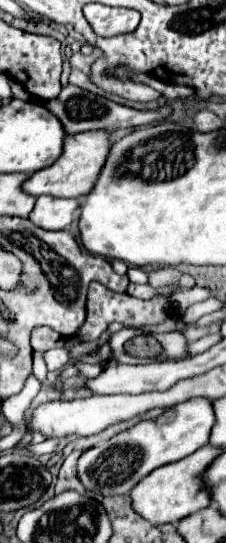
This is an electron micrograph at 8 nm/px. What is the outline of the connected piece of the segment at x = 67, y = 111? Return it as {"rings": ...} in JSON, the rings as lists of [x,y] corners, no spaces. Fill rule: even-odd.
{"rings":[[[66,85],[62,87],[62,93],[48,101],[46,107],[64,123],[64,129],[68,133],[84,133],[84,131],[92,131],[92,129],[106,129],[106,131],[116,131],[116,129],[122,129],[122,127],[142,127],[142,125],[148,125],[152,121],[162,121],[170,109],[164,107],[164,109],[156,109],[156,111],[136,111],[136,109],[130,109],[130,107],[124,107],[124,105],[118,105],[118,103],[112,103],[104,97],[98,97],[90,91],[84,91],[76,85]]]}

